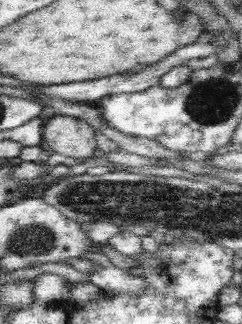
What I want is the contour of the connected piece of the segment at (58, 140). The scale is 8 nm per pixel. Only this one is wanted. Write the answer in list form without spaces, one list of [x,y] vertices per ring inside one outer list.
[[[55,115],[42,127],[43,146],[51,153],[85,158],[99,153],[94,128],[77,117]]]

